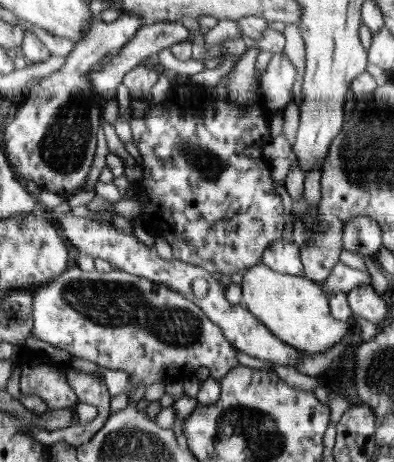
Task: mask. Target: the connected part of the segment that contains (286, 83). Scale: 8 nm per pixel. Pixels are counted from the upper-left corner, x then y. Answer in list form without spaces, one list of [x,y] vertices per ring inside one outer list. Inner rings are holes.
[[[285,53],[272,54],[259,80],[262,102],[268,111],[277,113],[293,99],[292,86],[296,82],[296,76],[298,76],[296,66]]]

